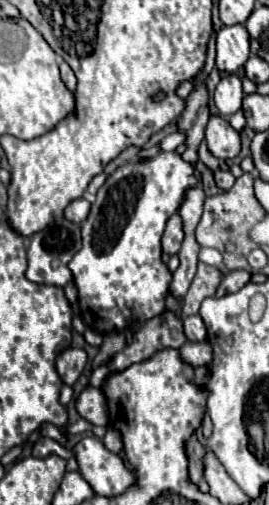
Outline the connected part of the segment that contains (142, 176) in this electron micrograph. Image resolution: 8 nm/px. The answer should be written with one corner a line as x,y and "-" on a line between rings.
175,150
161,152
153,158
127,162
119,166
111,176
107,176
107,182
97,192
97,200
91,204
87,220
83,220
81,224
83,246
67,264
67,268
73,272
73,282
79,292
81,318
91,330
95,330
101,336
115,332
119,334
125,330
137,332
151,318
159,318
167,312
165,300
167,296
171,296
173,274
161,258
161,236
165,232
169,216
181,208
185,194
195,186
195,166
185,162
181,154
177,154

